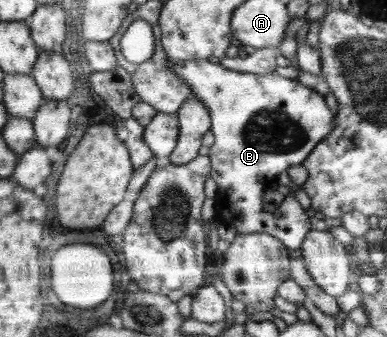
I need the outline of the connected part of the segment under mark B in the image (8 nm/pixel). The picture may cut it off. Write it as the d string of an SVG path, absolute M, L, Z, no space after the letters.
M170 58L170 66L174 67L174 73L178 74L182 80L189 82L193 93L202 100L203 104L206 104L207 111L211 112L213 121L211 122L211 132L215 136L215 144L211 148L206 149L206 153L211 162L213 163L213 169L211 170L211 178L217 183L217 191L215 194L215 215L213 220L219 225L227 226L227 228L235 228L238 234L247 234L249 232L265 232L269 235L280 240L280 242L290 252L290 258L299 258L302 256L301 246L303 240L305 240L306 234L312 229L311 218L306 213L306 209L301 206L301 203L297 200L295 192L290 188L290 192L284 195L283 202L281 202L279 208L273 213L265 212L262 203L262 196L264 195L268 183L273 181L282 172L287 171L293 166L298 166L313 152L315 146L321 143L323 139L327 137L333 131L333 112L329 110L329 106L325 104L325 98L319 94L318 91L314 91L312 87L308 87L304 83L300 83L298 79L293 78L281 78L281 76L275 76L275 72L269 74L253 74L252 72L237 72L210 62L209 59L195 59L195 60L179 60Z

